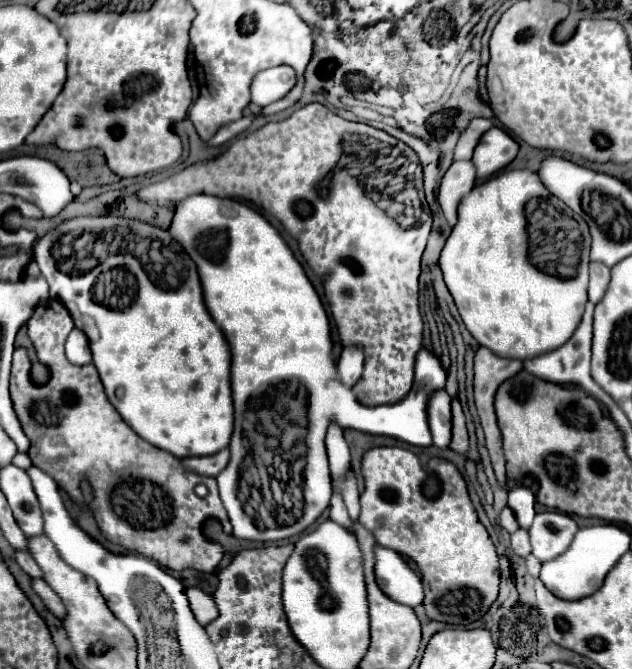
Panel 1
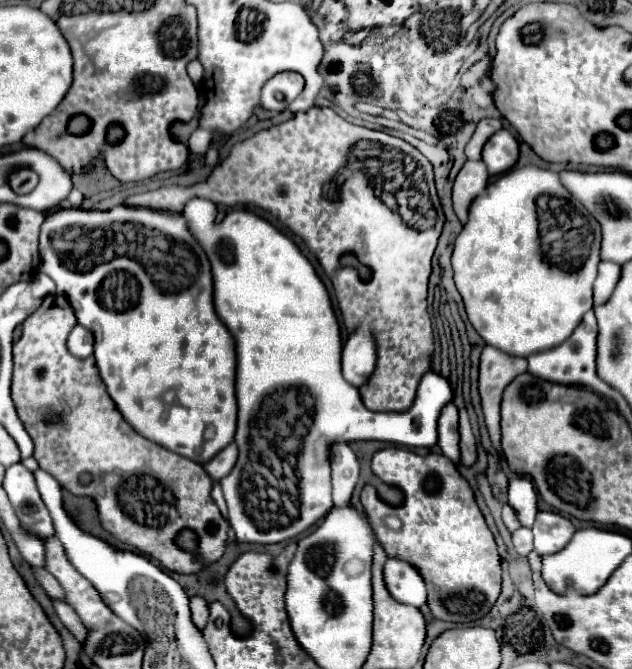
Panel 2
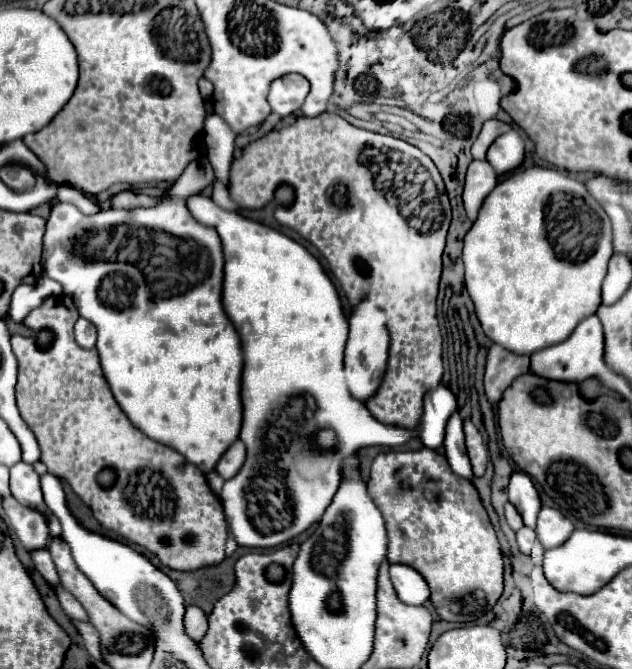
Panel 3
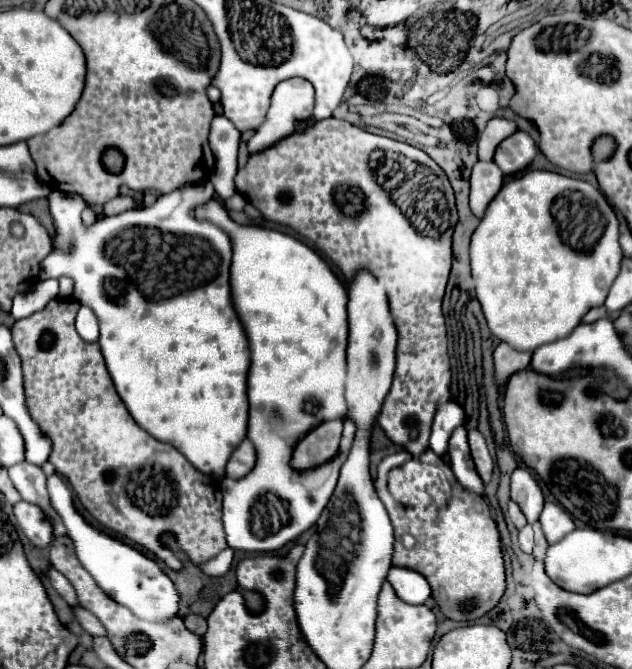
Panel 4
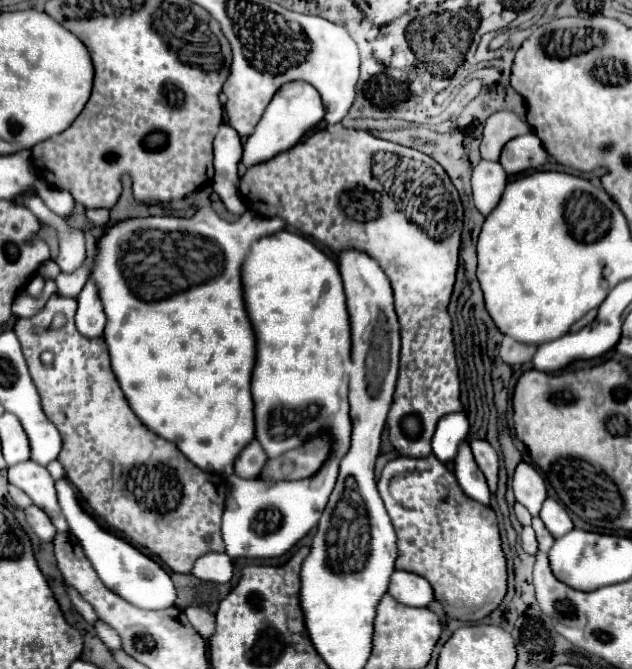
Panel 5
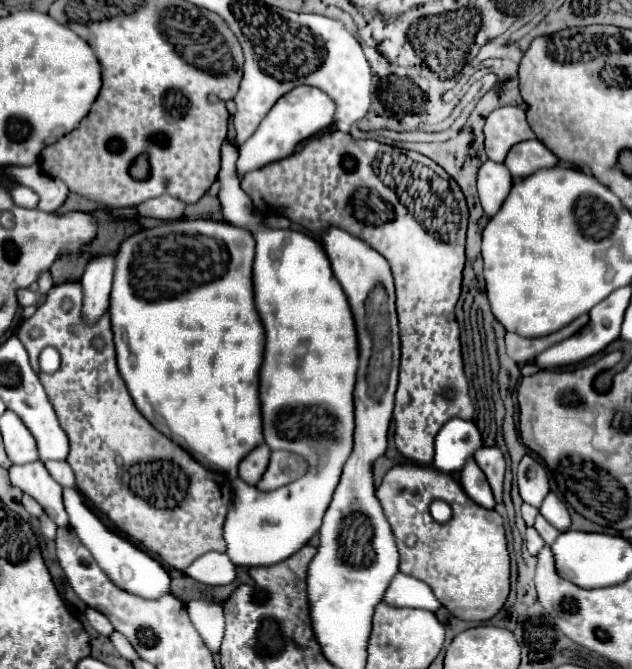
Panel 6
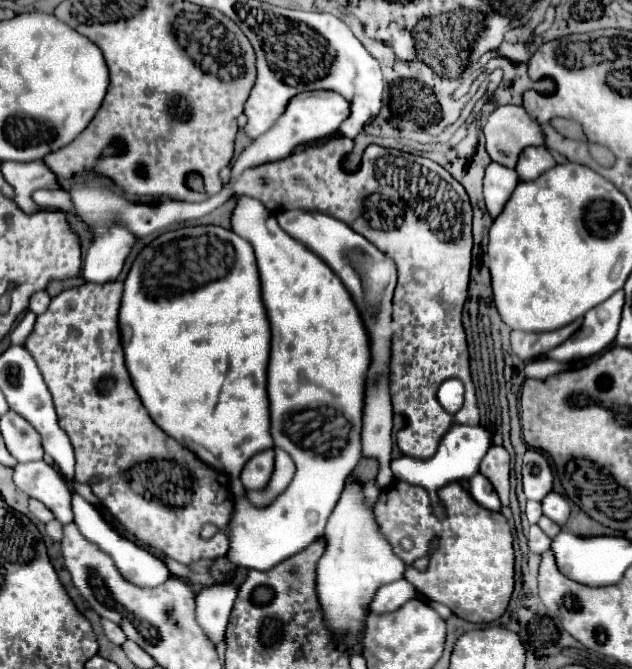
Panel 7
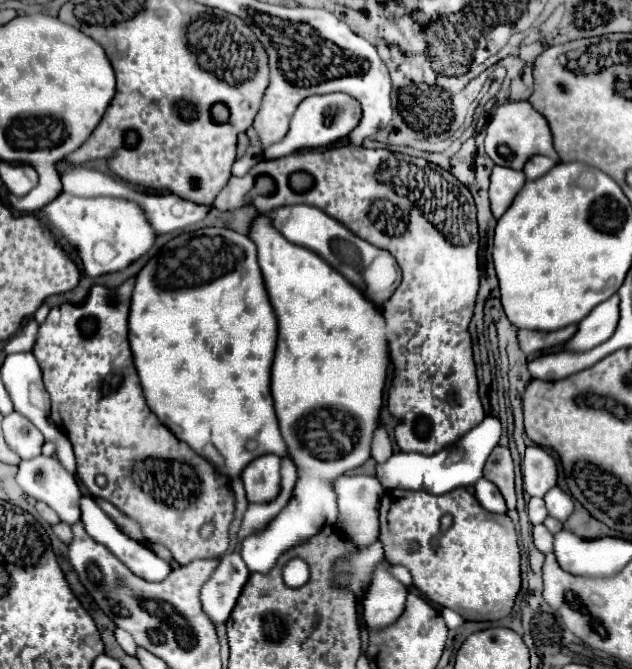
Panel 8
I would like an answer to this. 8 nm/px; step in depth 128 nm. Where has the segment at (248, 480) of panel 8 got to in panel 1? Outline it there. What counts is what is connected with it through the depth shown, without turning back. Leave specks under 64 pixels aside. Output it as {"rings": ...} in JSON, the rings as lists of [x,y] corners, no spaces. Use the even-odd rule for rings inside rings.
{"rings":[[[220,450],[218,454],[212,456],[192,456],[192,458],[182,458],[182,466],[188,472],[196,474],[206,474],[206,476],[216,476],[220,470],[226,468],[228,464],[228,450]]]}

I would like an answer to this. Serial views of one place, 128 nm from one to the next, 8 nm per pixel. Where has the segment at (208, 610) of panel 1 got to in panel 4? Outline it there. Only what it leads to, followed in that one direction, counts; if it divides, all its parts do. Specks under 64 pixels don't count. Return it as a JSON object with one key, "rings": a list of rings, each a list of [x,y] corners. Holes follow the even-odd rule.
{"rings":[[[190,614],[190,616],[184,616],[184,626],[196,634],[196,636],[204,636],[206,634],[206,618],[202,616],[196,616],[196,614]]]}

